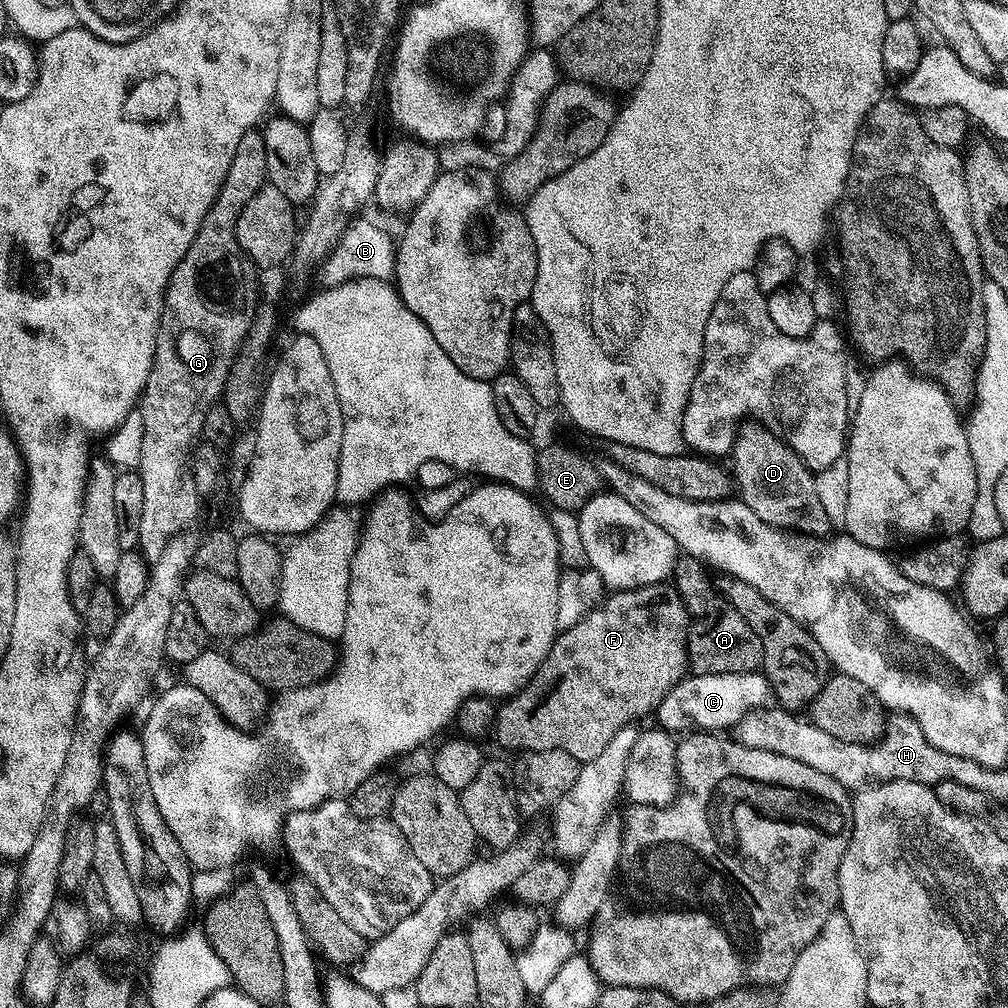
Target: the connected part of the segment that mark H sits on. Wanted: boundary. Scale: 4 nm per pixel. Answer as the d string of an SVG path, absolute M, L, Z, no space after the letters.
M771 707L759 714L746 716L738 725L738 739L754 749L769 750L791 758L801 765L811 766L822 774L828 774L849 790L865 785L869 780L912 781L933 787L942 781L950 781L959 787L970 788L982 796L991 798L992 788L996 788L996 776L1004 776L1003 768L986 768L973 760L942 752L933 746L921 729L908 718L886 718L884 731L879 740L871 745L850 743L834 738L824 730L819 730L811 722L794 717L789 709Z

